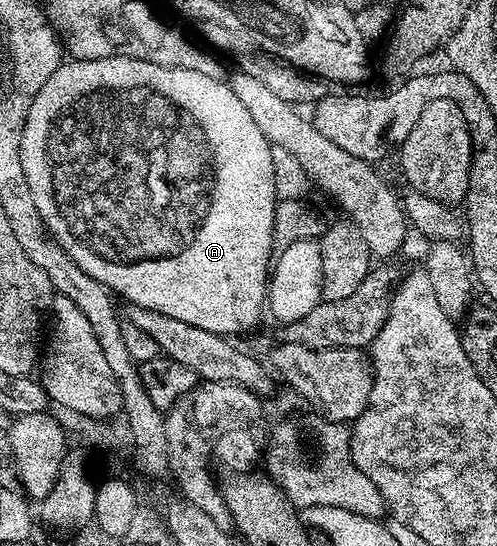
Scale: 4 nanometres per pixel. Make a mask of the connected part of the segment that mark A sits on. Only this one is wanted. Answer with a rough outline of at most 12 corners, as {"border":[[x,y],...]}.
{"border":[[63,62],[20,138],[43,227],[126,304],[267,307],[272,150],[233,87]]}

